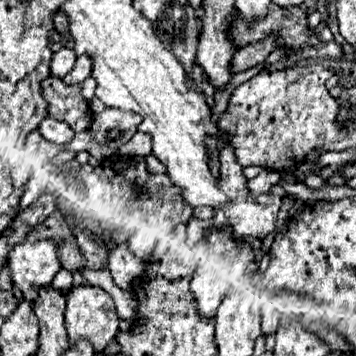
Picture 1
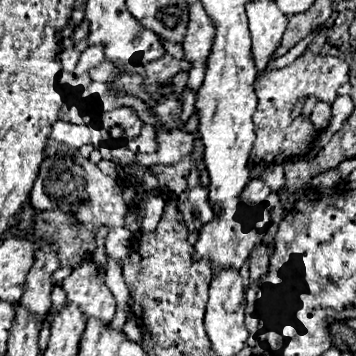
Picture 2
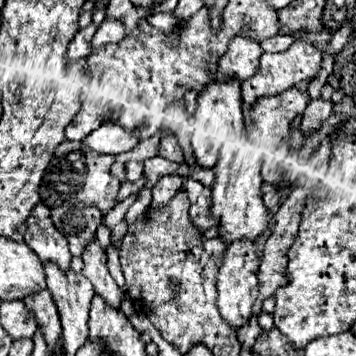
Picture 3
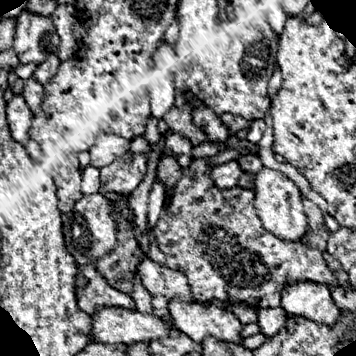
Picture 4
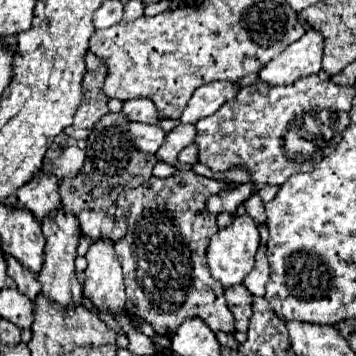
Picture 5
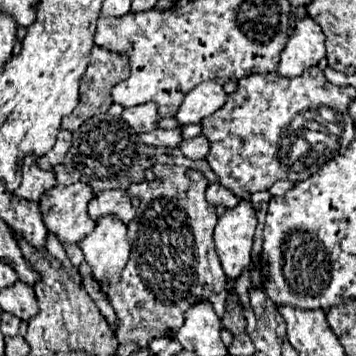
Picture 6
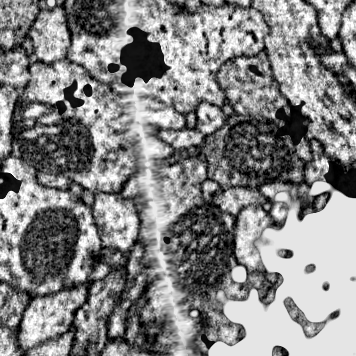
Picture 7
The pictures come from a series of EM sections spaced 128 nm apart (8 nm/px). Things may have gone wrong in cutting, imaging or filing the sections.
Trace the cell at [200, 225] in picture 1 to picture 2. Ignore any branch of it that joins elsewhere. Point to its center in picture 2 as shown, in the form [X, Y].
[193, 205]

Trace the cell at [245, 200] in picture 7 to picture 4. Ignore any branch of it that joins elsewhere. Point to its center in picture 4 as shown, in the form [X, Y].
[160, 281]

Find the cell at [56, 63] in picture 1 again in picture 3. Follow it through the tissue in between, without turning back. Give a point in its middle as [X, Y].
[80, 47]

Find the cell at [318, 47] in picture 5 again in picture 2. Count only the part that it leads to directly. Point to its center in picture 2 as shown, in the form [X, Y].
[281, 139]

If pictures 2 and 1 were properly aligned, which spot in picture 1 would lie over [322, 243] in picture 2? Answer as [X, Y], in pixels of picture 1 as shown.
[318, 245]

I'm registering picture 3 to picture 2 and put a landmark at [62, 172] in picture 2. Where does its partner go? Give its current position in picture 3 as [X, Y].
[66, 180]

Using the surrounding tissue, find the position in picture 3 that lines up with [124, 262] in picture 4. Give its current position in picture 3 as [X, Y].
[84, 210]

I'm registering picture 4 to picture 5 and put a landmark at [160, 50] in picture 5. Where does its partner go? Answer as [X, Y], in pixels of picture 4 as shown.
[79, 93]

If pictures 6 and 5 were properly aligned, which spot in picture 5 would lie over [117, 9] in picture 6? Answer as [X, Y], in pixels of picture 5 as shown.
[114, 9]

